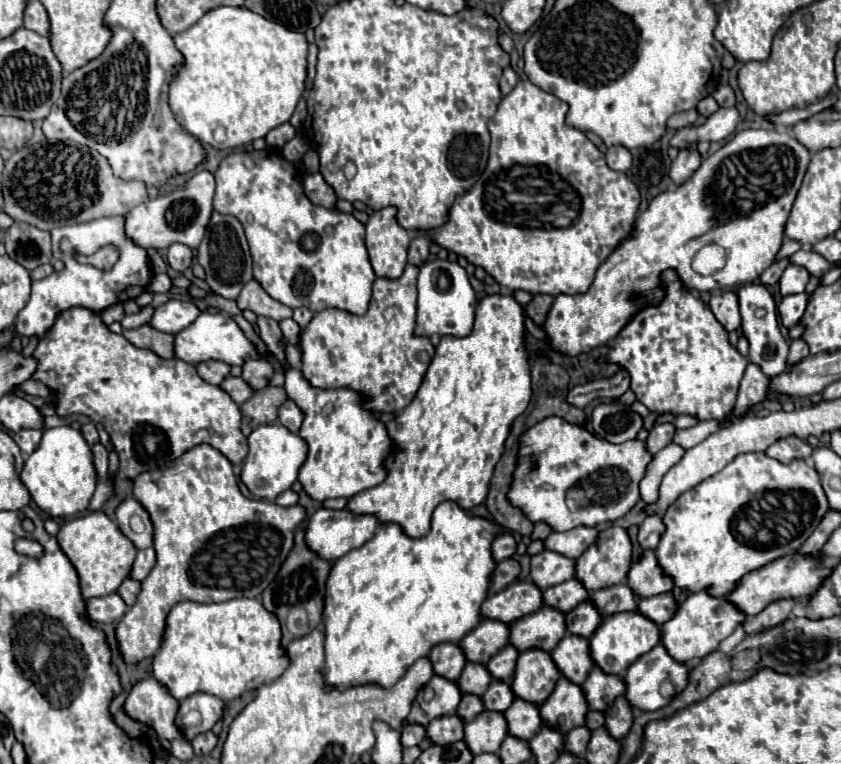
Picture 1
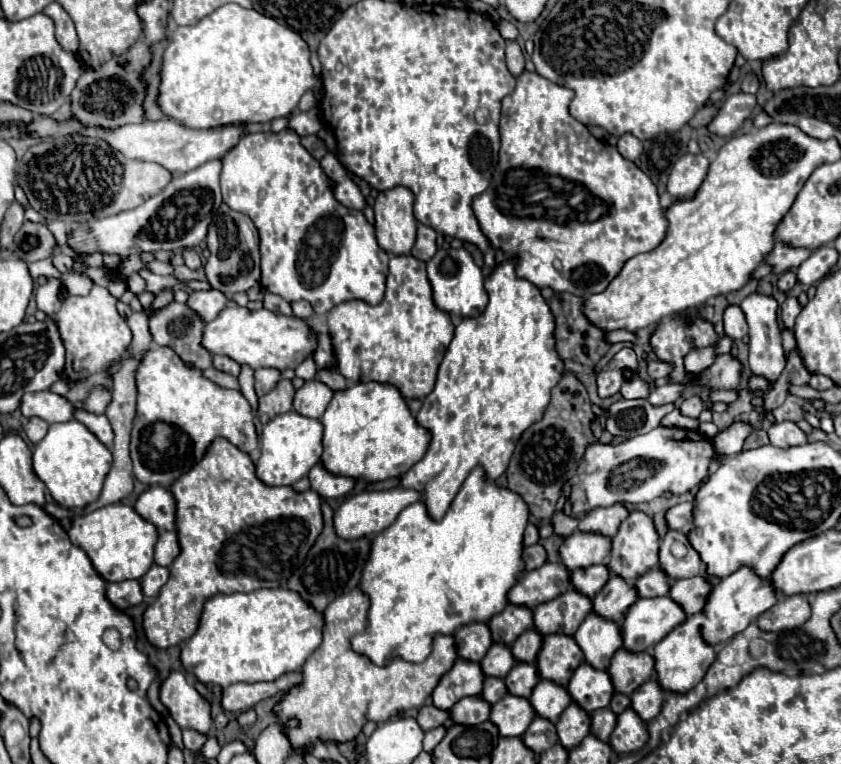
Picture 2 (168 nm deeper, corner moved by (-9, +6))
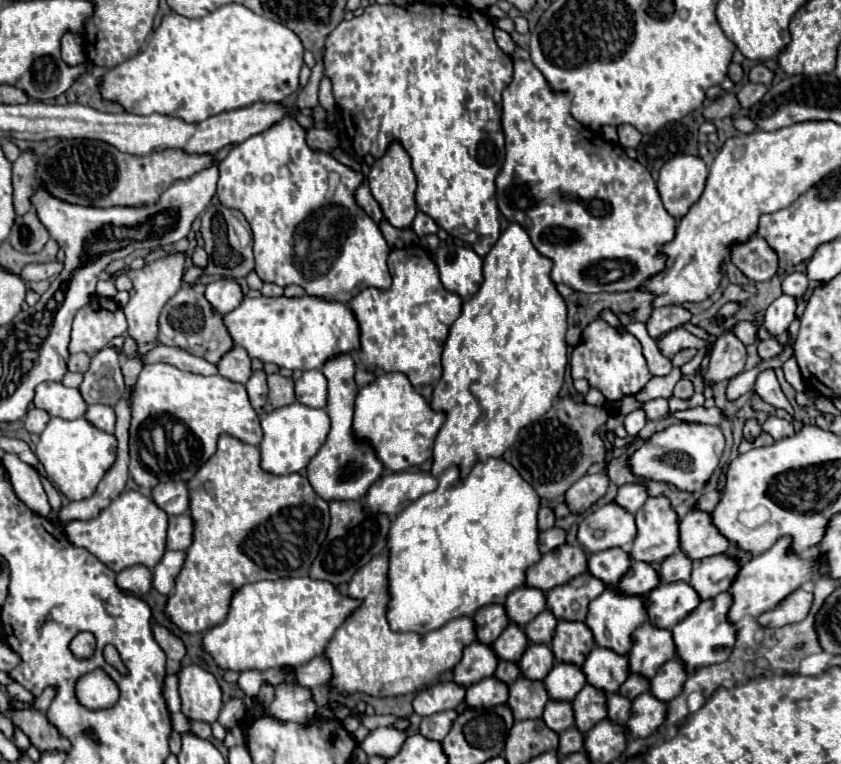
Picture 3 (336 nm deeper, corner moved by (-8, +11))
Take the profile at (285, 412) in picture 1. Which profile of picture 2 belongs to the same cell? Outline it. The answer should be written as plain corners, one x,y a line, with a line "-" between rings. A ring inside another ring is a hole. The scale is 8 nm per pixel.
311,379
311,381
305,381
305,385
295,393
293,409
303,417
319,419
325,413
331,397
333,397
333,391
327,385

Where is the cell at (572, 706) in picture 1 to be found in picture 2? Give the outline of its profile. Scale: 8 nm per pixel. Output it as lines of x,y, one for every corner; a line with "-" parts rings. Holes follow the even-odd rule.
581,663
579,669
575,669
567,691
571,695
571,701
587,713
607,707
613,695
611,679
607,677
607,673
591,669
591,665
587,663

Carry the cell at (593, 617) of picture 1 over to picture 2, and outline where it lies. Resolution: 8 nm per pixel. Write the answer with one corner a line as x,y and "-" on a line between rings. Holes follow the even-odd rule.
609,577
605,587
593,597
593,611
613,623
621,623
629,605
637,601
633,585
625,583
621,577

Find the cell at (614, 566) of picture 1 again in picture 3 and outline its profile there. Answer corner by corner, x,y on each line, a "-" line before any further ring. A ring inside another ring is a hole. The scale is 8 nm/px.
652,496
636,512
638,536
632,544
632,560
654,564
656,568
676,550
680,550
678,514
666,496

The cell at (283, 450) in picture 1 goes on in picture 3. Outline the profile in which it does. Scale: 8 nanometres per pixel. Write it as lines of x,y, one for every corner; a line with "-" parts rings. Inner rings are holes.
294,402
272,410
262,420
262,430
264,430
264,440
260,444
262,468
272,474
292,474
306,468
308,462
316,456
318,448
324,444
330,432
330,418
326,410
318,410

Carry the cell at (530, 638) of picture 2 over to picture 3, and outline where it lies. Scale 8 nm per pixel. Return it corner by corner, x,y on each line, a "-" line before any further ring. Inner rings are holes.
544,610
540,612
530,624
524,626
530,642
536,642
536,644
548,644
554,636
554,630
556,630
556,616
550,612
550,610

